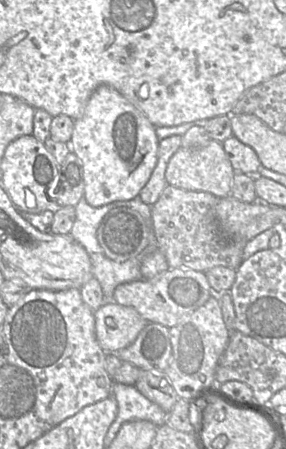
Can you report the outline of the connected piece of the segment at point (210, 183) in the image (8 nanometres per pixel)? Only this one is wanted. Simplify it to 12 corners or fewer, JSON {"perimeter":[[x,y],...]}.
{"perimeter":[[222,143],[180,147],[168,185],[223,198],[235,170]]}

